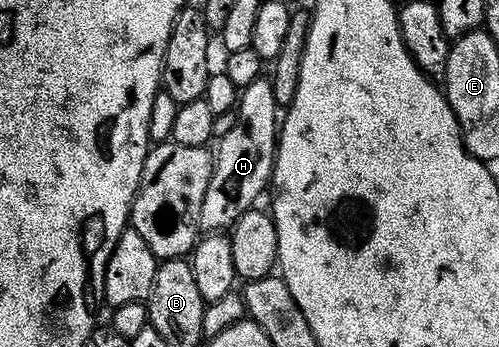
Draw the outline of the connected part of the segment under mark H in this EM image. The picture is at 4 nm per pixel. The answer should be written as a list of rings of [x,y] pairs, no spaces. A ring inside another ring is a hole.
[[[259,78],[252,82],[252,86],[241,89],[236,111],[238,117],[235,125],[228,134],[217,141],[216,151],[213,153],[214,173],[208,182],[208,190],[204,190],[204,202],[200,202],[200,218],[198,219],[199,229],[206,234],[218,234],[223,230],[234,227],[234,223],[240,218],[240,214],[247,212],[249,208],[255,207],[259,203],[258,195],[262,191],[267,191],[274,174],[274,150],[278,142],[278,129],[280,127],[279,113],[274,110],[279,107],[276,98],[273,97],[273,86],[266,78]]]

